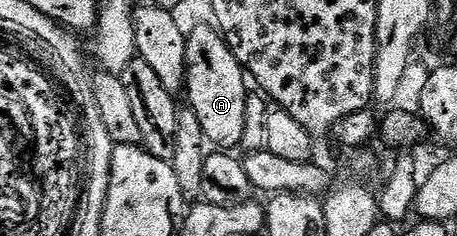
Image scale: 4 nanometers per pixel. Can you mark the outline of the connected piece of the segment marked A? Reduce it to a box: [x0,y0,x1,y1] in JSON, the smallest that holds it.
[185,24,248,151]

